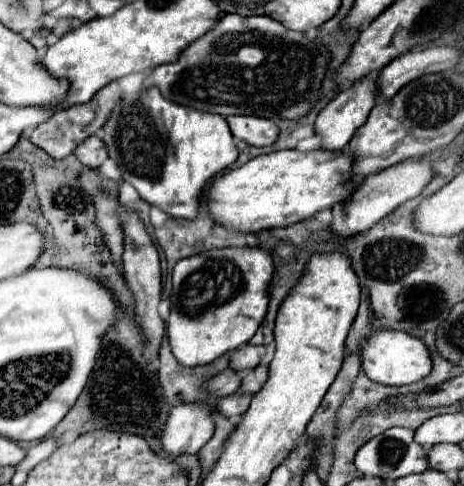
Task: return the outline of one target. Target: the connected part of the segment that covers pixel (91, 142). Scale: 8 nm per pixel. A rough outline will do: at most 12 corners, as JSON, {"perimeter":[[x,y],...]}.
{"perimeter":[[88,137],[74,155],[90,169],[108,159],[104,141]]}

